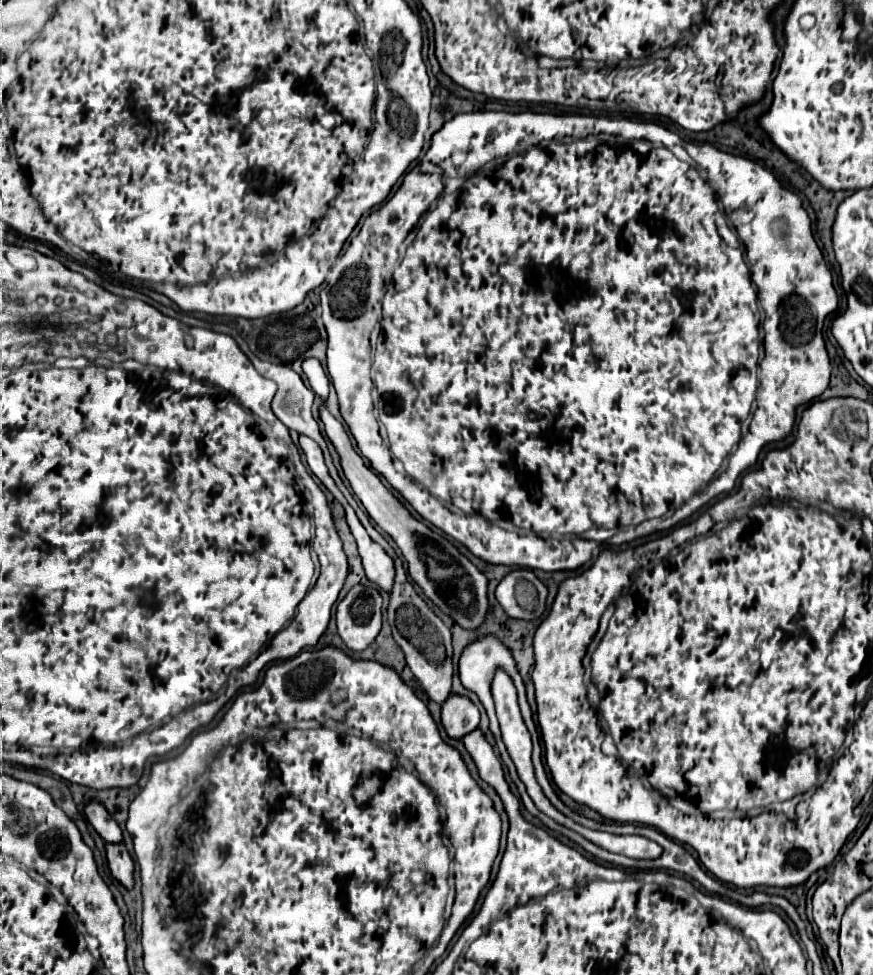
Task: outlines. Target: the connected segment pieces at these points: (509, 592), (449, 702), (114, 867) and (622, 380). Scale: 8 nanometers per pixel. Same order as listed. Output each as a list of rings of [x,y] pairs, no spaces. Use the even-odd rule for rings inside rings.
[[[512,570],[510,574],[506,574],[500,584],[496,586],[496,600],[500,602],[500,606],[506,610],[508,616],[512,618],[524,618],[524,620],[532,620],[536,616],[540,616],[540,612],[528,612],[528,610],[522,610],[514,598],[514,584],[524,578],[524,574],[520,570]]]
[[[450,692],[442,702],[442,724],[450,738],[462,738],[480,724],[480,712],[468,696]]]
[[[106,842],[106,858],[108,866],[114,878],[118,878],[126,888],[132,888],[132,872],[134,872],[134,862],[124,846],[124,842]]]
[[[486,110],[486,112],[468,112],[468,114],[456,114],[456,116],[454,116],[454,118],[452,118],[452,120],[448,120],[448,122],[446,122],[446,124],[444,124],[444,126],[442,126],[442,128],[440,128],[440,130],[438,130],[438,132],[436,132],[436,134],[434,134],[434,136],[432,136],[432,144],[430,144],[430,150],[428,150],[428,152],[426,152],[426,156],[424,156],[424,158],[422,158],[422,162],[424,162],[424,164],[434,164],[434,166],[436,166],[436,168],[438,168],[438,170],[440,170],[440,172],[438,172],[438,170],[434,170],[434,172],[432,172],[432,170],[428,170],[428,168],[424,168],[424,166],[422,166],[422,164],[418,164],[418,166],[414,166],[414,168],[412,168],[412,170],[410,170],[410,172],[408,172],[408,174],[406,174],[406,176],[404,176],[404,180],[402,180],[402,184],[400,184],[400,188],[398,188],[398,190],[396,190],[396,192],[394,192],[394,194],[392,194],[392,198],[388,198],[388,200],[386,200],[386,202],[384,202],[384,204],[382,204],[382,206],[380,206],[380,208],[378,208],[378,210],[372,210],[372,212],[370,212],[370,216],[368,216],[368,218],[366,218],[366,220],[364,220],[364,224],[362,224],[362,228],[360,228],[360,232],[358,232],[358,234],[356,234],[356,236],[354,236],[354,238],[352,238],[352,242],[350,242],[350,246],[348,246],[348,250],[346,250],[346,252],[344,252],[344,254],[342,254],[342,256],[340,256],[340,258],[336,258],[336,262],[334,262],[334,266],[332,266],[332,270],[330,270],[330,272],[328,272],[328,278],[326,278],[326,282],[324,282],[324,286],[322,286],[322,290],[320,290],[320,298],[322,298],[322,320],[324,320],[324,326],[326,326],[326,332],[328,332],[328,374],[330,374],[330,380],[332,380],[332,384],[334,384],[334,388],[335,388],[335,390],[336,390],[336,394],[337,394],[337,397],[338,397],[338,403],[339,403],[339,408],[340,408],[340,414],[342,414],[342,418],[344,418],[344,422],[346,422],[346,424],[348,424],[348,428],[350,428],[350,432],[352,432],[352,434],[354,434],[354,438],[356,438],[356,442],[358,442],[358,450],[360,450],[360,452],[362,452],[362,456],[364,456],[364,458],[368,458],[368,460],[370,460],[370,466],[372,466],[372,468],[374,468],[374,470],[376,470],[376,472],[378,472],[378,474],[382,474],[382,476],[384,476],[384,478],[386,478],[386,480],[388,480],[388,482],[390,482],[390,486],[392,486],[392,488],[394,488],[394,490],[398,490],[398,492],[400,492],[400,494],[402,494],[402,496],[404,496],[404,500],[406,500],[406,502],[410,502],[410,504],[412,504],[412,508],[414,508],[414,510],[416,510],[416,512],[418,512],[418,514],[420,514],[420,516],[422,516],[422,518],[424,518],[424,520],[428,520],[428,522],[432,522],[432,524],[434,524],[434,526],[438,526],[438,528],[440,528],[440,530],[442,530],[442,532],[446,532],[446,534],[448,534],[448,536],[452,536],[452,538],[454,538],[454,540],[458,540],[458,542],[462,542],[462,544],[464,544],[464,546],[466,546],[466,548],[468,548],[468,550],[470,550],[470,552],[472,552],[472,554],[474,554],[474,556],[478,556],[478,558],[482,558],[482,560],[486,560],[486,562],[490,562],[490,564],[506,564],[506,566],[524,566],[524,568],[536,568],[536,570],[546,570],[546,572],[556,572],[556,570],[576,570],[576,568],[580,568],[580,566],[582,566],[582,564],[584,564],[584,562],[588,562],[588,560],[590,560],[590,558],[592,558],[592,552],[594,552],[594,550],[596,550],[596,548],[598,548],[598,542],[594,542],[594,540],[584,540],[584,538],[564,538],[564,536],[566,536],[566,534],[580,534],[580,532],[584,532],[584,530],[588,530],[588,528],[616,528],[616,530],[618,530],[618,526],[629,526],[629,525],[634,525],[634,528],[622,528],[622,530],[618,530],[618,532],[616,532],[616,534],[614,534],[614,536],[612,536],[612,538],[610,538],[610,540],[608,540],[608,542],[610,542],[610,544],[624,544],[624,542],[630,542],[630,540],[634,540],[634,538],[638,538],[638,536],[646,536],[646,534],[652,534],[652,532],[656,532],[656,530],[666,530],[666,528],[672,528],[672,526],[674,526],[674,524],[678,524],[678,522],[682,522],[682,520],[684,520],[684,518],[688,518],[688,516],[690,516],[690,514],[692,514],[692,512],[696,512],[696,510],[699,510],[699,509],[700,509],[700,508],[702,508],[702,507],[704,507],[704,506],[705,506],[705,505],[707,505],[707,504],[708,504],[708,502],[710,502],[710,500],[712,500],[712,498],[716,498],[716,496],[718,496],[718,494],[722,494],[722,492],[730,492],[730,490],[732,490],[732,488],[734,488],[734,484],[736,484],[736,478],[738,478],[738,476],[740,476],[740,474],[742,474],[742,472],[744,472],[744,470],[746,470],[746,468],[750,468],[750,466],[752,466],[752,464],[754,464],[754,462],[756,462],[756,460],[758,460],[758,454],[760,454],[760,450],[762,450],[762,448],[764,448],[764,446],[766,446],[766,444],[768,444],[768,442],[776,442],[776,440],[782,440],[782,438],[784,438],[784,436],[788,436],[788,434],[790,434],[790,430],[792,430],[792,424],[794,424],[794,416],[796,416],[796,406],[798,406],[798,404],[806,404],[806,402],[810,402],[810,400],[814,400],[814,398],[818,398],[818,396],[820,396],[820,394],[822,394],[822,392],[824,392],[824,390],[826,390],[826,386],[828,386],[828,380],[830,380],[830,360],[828,360],[828,352],[826,352],[826,346],[824,346],[824,338],[822,338],[822,322],[824,322],[824,318],[826,318],[826,316],[828,316],[828,314],[830,314],[830,312],[834,312],[834,310],[836,310],[836,306],[838,306],[838,294],[836,294],[836,290],[834,290],[834,286],[832,286],[832,274],[830,274],[830,270],[828,270],[828,266],[826,266],[826,262],[824,262],[824,258],[822,258],[822,252],[820,252],[820,248],[818,248],[818,244],[816,244],[816,240],[814,240],[814,236],[812,236],[812,226],[810,226],[810,218],[808,218],[808,214],[806,214],[806,210],[804,210],[804,208],[802,208],[802,202],[800,202],[800,198],[798,198],[798,196],[796,196],[796,194],[792,194],[792,192],[788,192],[788,190],[784,190],[784,188],[782,188],[782,186],[780,186],[780,184],[778,184],[778,180],[776,180],[776,178],[774,178],[774,176],[772,176],[772,174],[770,174],[770,172],[768,172],[768,170],[764,170],[764,168],[762,168],[762,166],[760,166],[760,164],[758,164],[758,162],[754,162],[754,160],[750,160],[750,158],[744,158],[744,156],[734,156],[734,154],[726,154],[726,152],[722,152],[722,150],[718,150],[718,148],[714,148],[714,146],[712,146],[712,144],[710,144],[710,143],[704,143],[704,144],[692,144],[692,143],[688,143],[688,142],[684,142],[684,140],[682,140],[682,139],[681,139],[681,138],[680,138],[680,137],[679,137],[679,136],[678,136],[678,135],[677,135],[677,134],[675,134],[675,133],[674,133],[674,132],[672,132],[672,131],[671,131],[671,130],[669,130],[669,129],[668,129],[668,128],[667,128],[667,127],[665,127],[665,126],[663,126],[663,125],[662,125],[662,124],[660,124],[660,123],[656,123],[656,122],[652,122],[652,121],[636,121],[636,120],[635,120],[635,119],[633,119],[633,120],[632,120],[632,119],[630,119],[630,118],[623,118],[623,117],[613,117],[613,118],[608,118],[608,117],[604,117],[604,116],[587,116],[587,115],[582,115],[582,114],[561,114],[561,115],[556,115],[556,114],[550,114],[550,113],[544,113],[544,114],[542,114],[542,113],[538,113],[538,112],[518,112],[518,113],[510,113],[510,112],[492,112],[492,110]],[[454,150],[462,150],[462,152],[466,152],[466,156],[458,156],[458,158],[450,158],[450,156],[452,156],[452,152],[454,152]],[[456,176],[460,176],[460,178],[464,178],[464,184],[462,184],[462,188],[460,188],[460,190],[456,190],[456,192],[454,192],[454,194],[450,194],[450,196],[442,196],[442,198],[440,198],[440,200],[438,200],[438,206],[436,206],[436,208],[434,208],[434,210],[432,210],[432,212],[428,212],[428,208],[430,208],[430,204],[432,204],[432,202],[434,202],[434,200],[436,200],[436,198],[438,198],[438,196],[440,196],[440,194],[442,194],[442,190],[444,190],[444,184],[446,184],[446,180],[448,180],[448,178],[456,178]],[[408,234],[410,234],[410,248],[406,248],[406,256],[398,256],[398,248],[400,248],[400,244],[402,244],[402,242],[404,242],[404,240],[406,240],[406,236],[408,236]],[[378,322],[380,322],[380,332],[378,332],[378,338],[376,338],[376,346],[374,346],[374,360],[370,360],[370,348],[372,348],[372,344],[370,344],[370,334],[372,334],[372,330],[374,330],[374,328],[376,328],[376,326],[378,326]],[[372,388],[376,388],[376,390],[377,390],[377,392],[378,392],[378,418],[376,418],[376,416],[374,416],[374,412],[372,412]],[[752,402],[756,402],[756,409],[755,409],[755,411],[754,411],[754,412],[753,412],[753,417],[752,417],[752,424],[750,424],[750,430],[748,430],[748,434],[744,434],[744,436],[742,436],[742,434],[740,434],[740,424],[742,424],[742,420],[746,420],[746,416],[748,416],[748,414],[750,414],[750,408],[752,408]],[[732,450],[734,450],[734,454],[732,454],[732,456],[730,456],[730,462],[728,462],[728,468],[726,468],[726,470],[724,470],[724,472],[720,472],[720,474],[718,474],[718,476],[716,476],[716,474],[717,474],[717,473],[718,473],[718,471],[719,471],[719,470],[720,470],[720,468],[721,468],[721,466],[722,466],[722,462],[724,462],[724,458],[726,458],[726,456],[728,456],[728,454],[730,454],[730,452],[732,452]],[[502,520],[506,520],[506,522],[512,522],[512,524],[514,524],[514,526],[516,526],[516,528],[520,528],[520,530],[518,530],[518,532],[510,532],[510,530],[506,530],[506,528],[502,528],[502,526],[498,526],[498,524],[496,524],[496,522],[502,522]]]

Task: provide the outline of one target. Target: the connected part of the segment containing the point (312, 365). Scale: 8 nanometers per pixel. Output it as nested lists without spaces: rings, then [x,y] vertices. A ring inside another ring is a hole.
[[[308,358],[308,360],[302,364],[302,368],[304,368],[304,374],[306,374],[312,390],[314,390],[316,394],[320,394],[320,396],[326,398],[326,396],[328,396],[328,386],[330,386],[330,382],[328,382],[328,376],[324,374],[320,362],[318,362],[316,358]]]

